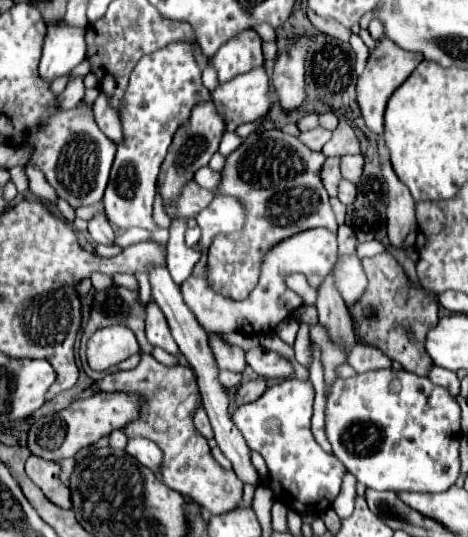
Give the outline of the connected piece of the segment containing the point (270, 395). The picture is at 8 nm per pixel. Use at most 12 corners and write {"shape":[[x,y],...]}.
{"shape":[[290,378],[232,422],[274,498],[326,512],[346,468],[310,432],[312,384]]}

